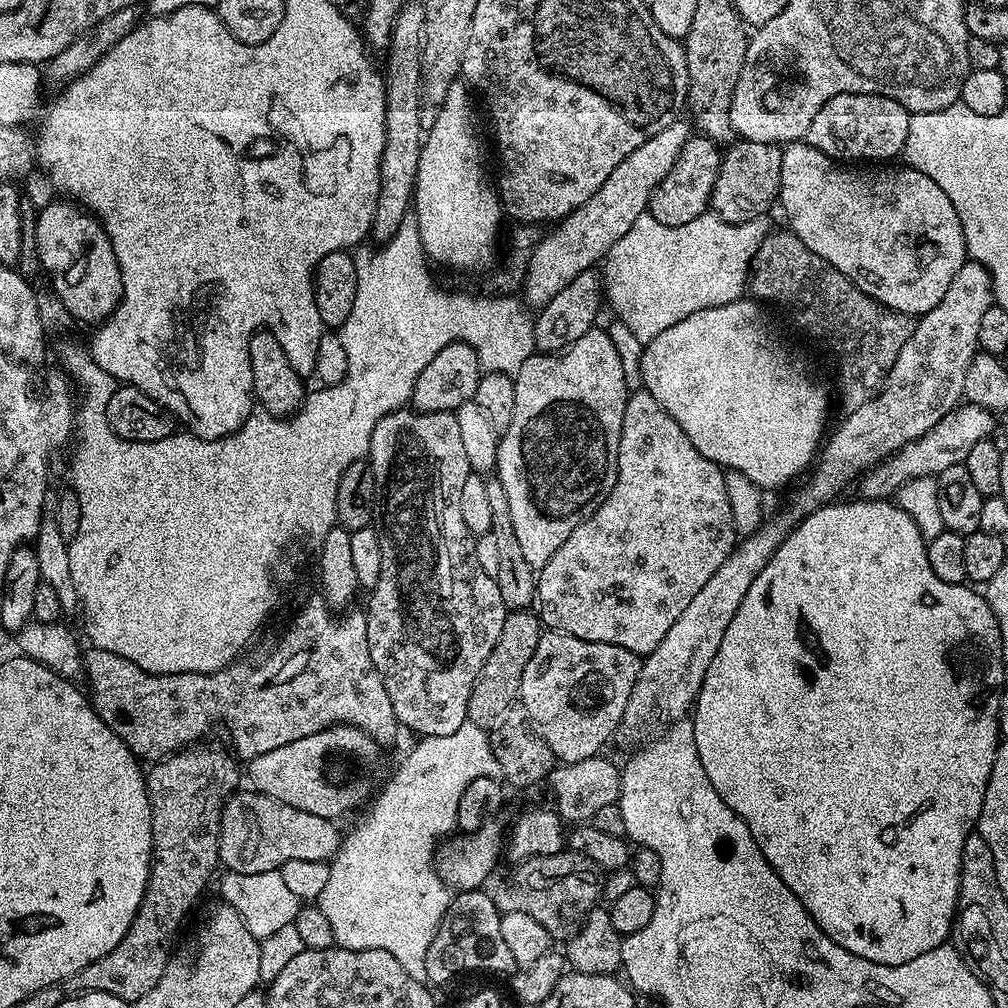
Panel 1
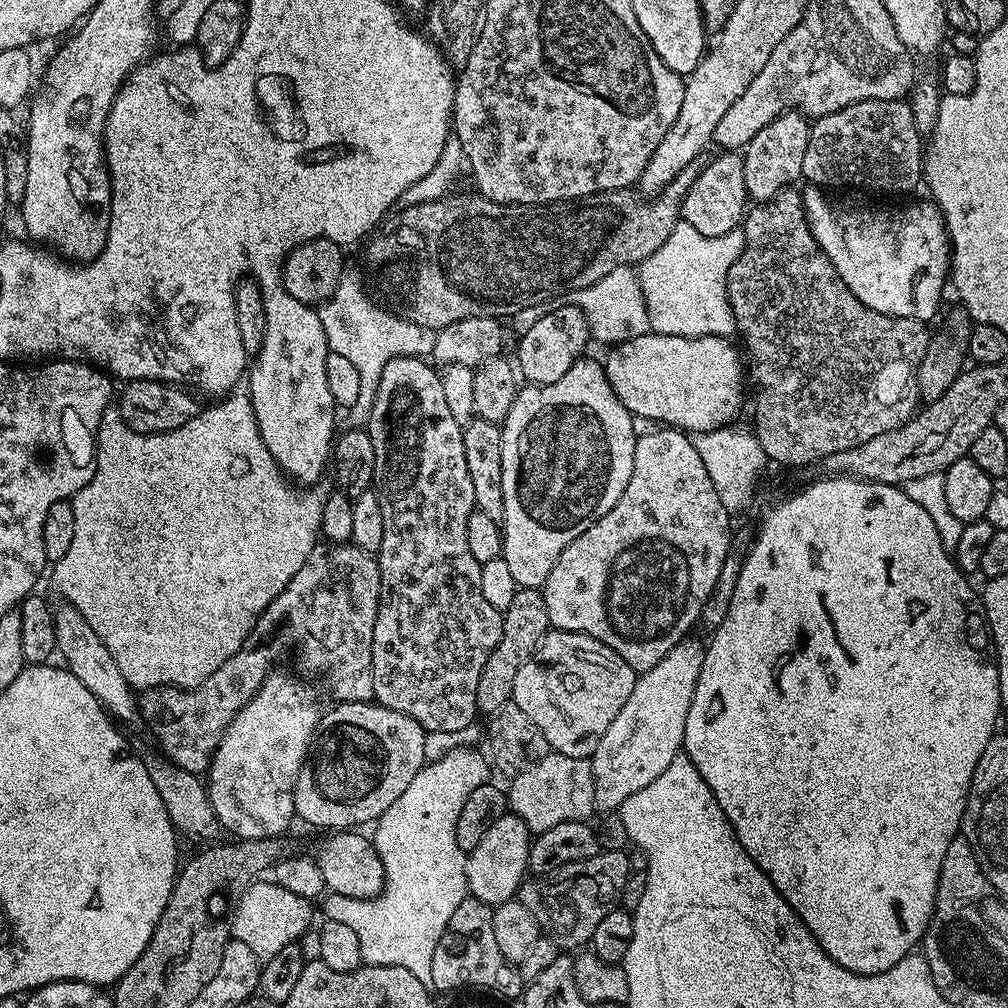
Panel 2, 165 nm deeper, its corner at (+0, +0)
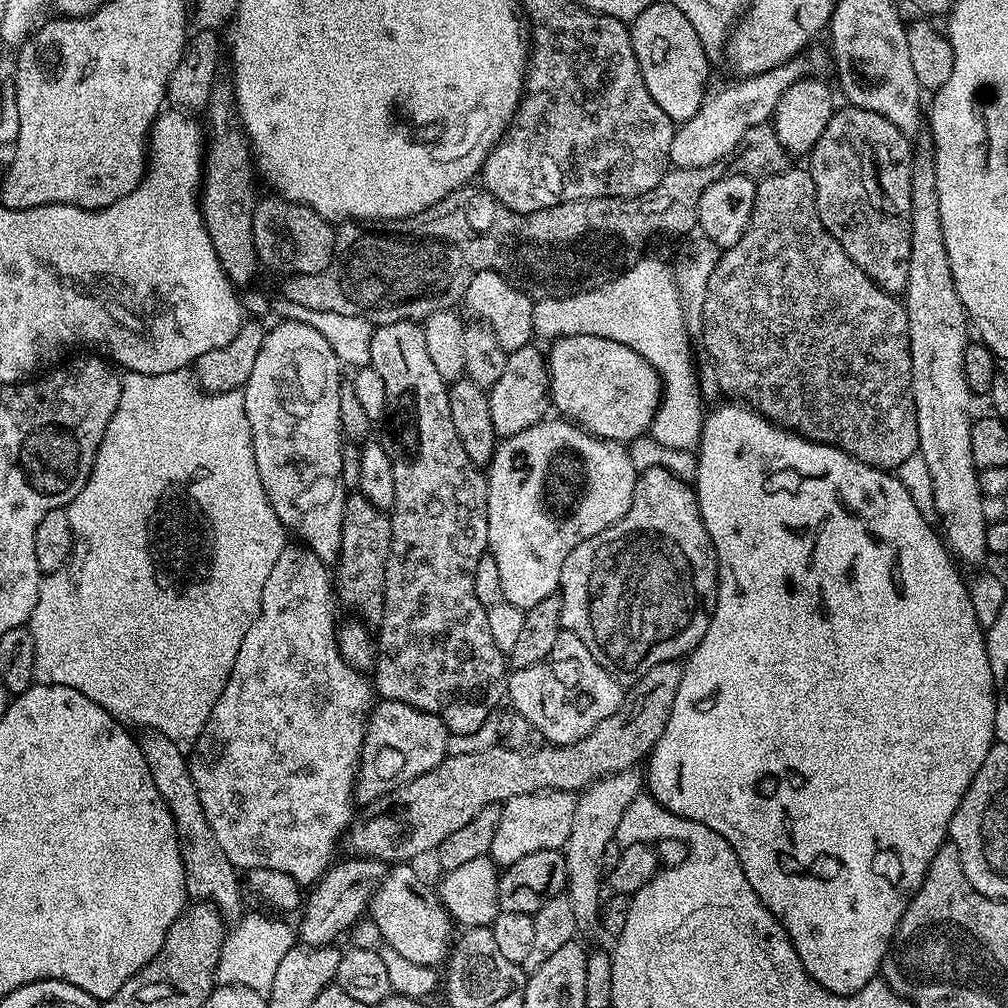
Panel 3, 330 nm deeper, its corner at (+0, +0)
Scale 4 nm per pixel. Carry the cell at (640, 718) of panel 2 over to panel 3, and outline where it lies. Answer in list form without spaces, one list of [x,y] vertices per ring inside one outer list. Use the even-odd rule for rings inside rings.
[[[623,770],[603,775],[592,781],[579,793],[574,810],[574,826],[562,851],[566,858],[568,886],[566,895],[572,901],[572,909],[581,921],[597,915],[602,904],[602,872],[600,863],[606,860],[608,843],[617,835],[620,823],[624,820],[624,811],[636,803],[636,797],[642,792],[642,776],[636,770]]]

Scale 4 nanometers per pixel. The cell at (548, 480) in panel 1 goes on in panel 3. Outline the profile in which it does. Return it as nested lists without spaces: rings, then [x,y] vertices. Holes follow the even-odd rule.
[[[543,418],[528,429],[505,436],[497,443],[492,463],[486,469],[487,551],[494,562],[498,562],[498,574],[502,577],[501,597],[523,610],[537,606],[548,596],[556,596],[560,587],[560,571],[570,550],[621,520],[632,505],[638,468],[632,465],[632,456],[624,449],[627,447],[577,424]]]

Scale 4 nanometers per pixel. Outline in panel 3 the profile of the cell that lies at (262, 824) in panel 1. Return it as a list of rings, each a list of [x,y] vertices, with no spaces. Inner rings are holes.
[[[411,863],[393,864],[387,870],[389,872],[385,874],[384,881],[377,886],[376,892],[374,888],[370,896],[370,916],[372,912],[372,920],[376,923],[377,930],[384,935],[383,943],[416,964],[433,965],[435,952],[445,951],[444,939],[448,936],[448,928],[444,925],[439,910],[434,905],[427,904],[412,889],[414,868]]]

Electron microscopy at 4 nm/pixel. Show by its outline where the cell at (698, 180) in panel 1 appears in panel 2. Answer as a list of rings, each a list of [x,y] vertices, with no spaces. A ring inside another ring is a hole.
[[[724,150],[716,155],[720,156],[714,157],[709,164],[705,163],[698,178],[694,178],[682,209],[683,223],[694,226],[694,230],[698,230],[698,234],[706,234],[706,238],[718,238],[727,232],[737,231],[749,203],[743,155],[736,150]]]

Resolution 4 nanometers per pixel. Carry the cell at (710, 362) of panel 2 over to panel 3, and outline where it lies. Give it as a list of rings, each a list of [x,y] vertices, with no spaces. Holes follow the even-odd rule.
[[[562,336],[550,352],[550,396],[558,405],[584,416],[583,423],[593,433],[617,442],[636,440],[652,427],[652,419],[662,403],[662,376],[657,367],[642,354],[622,342],[597,336]]]

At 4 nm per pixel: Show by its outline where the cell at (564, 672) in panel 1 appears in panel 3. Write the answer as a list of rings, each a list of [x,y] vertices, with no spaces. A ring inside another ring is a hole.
[[[566,631],[559,633],[553,648],[540,662],[513,671],[507,677],[506,688],[507,684],[511,707],[552,746],[579,744],[622,703],[620,681],[590,654],[582,638]]]

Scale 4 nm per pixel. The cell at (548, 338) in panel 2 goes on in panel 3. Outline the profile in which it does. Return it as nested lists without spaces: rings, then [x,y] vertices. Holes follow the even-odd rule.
[[[527,344],[520,347],[517,351],[508,355],[506,367],[502,372],[502,376],[498,378],[498,382],[489,391],[489,400],[491,402],[491,420],[495,424],[495,430],[499,437],[513,436],[514,433],[520,432],[522,429],[528,429],[545,415],[544,408],[546,402],[550,398],[551,377],[548,367],[547,357],[540,352],[535,344]]]

